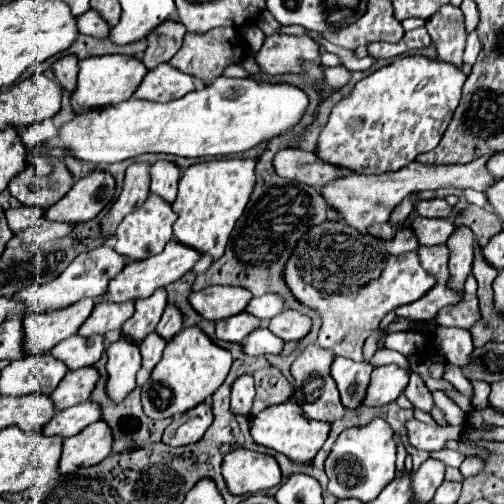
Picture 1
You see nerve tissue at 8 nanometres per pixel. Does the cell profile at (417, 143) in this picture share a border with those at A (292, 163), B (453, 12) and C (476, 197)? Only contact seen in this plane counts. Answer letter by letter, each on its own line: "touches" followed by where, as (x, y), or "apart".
A: touches (333, 163)
B: touches (449, 62)
C: apart

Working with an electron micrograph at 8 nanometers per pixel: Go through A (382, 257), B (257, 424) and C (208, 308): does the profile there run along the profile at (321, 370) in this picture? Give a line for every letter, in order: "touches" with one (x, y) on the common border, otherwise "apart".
A: touches (324, 348)
B: touches (306, 416)
C: apart

